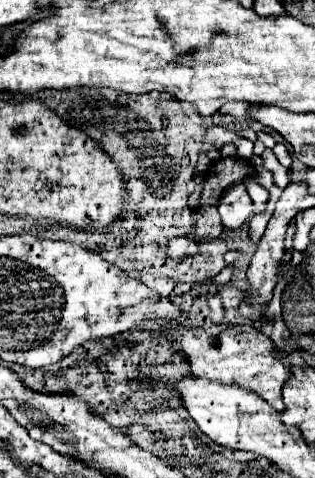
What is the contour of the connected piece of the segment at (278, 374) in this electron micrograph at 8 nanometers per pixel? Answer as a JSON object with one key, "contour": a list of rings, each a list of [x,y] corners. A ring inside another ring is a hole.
{"contour":[[[230,326],[218,336],[208,336],[204,330],[190,330],[182,334],[170,334],[174,350],[184,352],[192,364],[192,372],[198,378],[210,378],[220,384],[236,384],[244,390],[260,394],[278,412],[284,412],[282,386],[290,378],[290,368],[276,356],[276,344],[254,326]]]}

